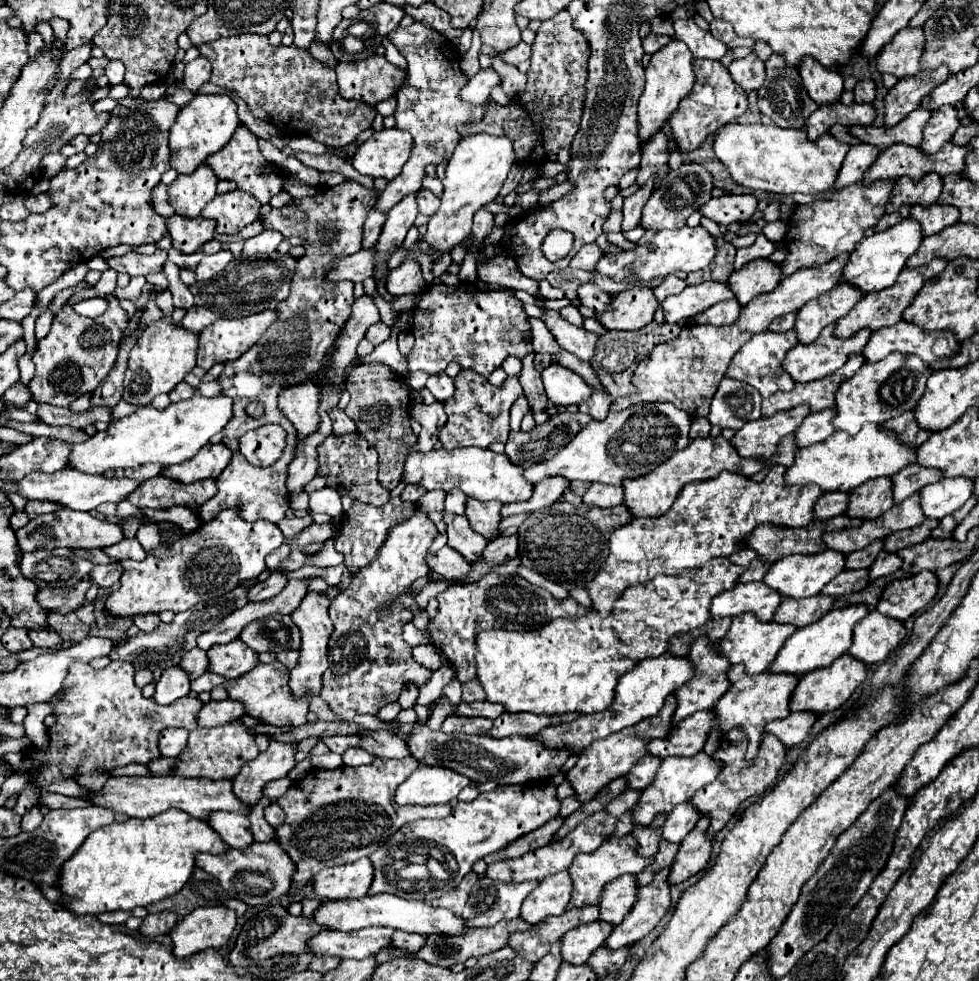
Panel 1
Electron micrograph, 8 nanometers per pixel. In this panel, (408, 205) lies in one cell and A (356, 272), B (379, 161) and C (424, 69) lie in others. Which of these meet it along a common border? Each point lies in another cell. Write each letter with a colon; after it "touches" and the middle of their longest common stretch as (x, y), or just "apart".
A: touches (374, 262)
B: apart
C: touches (400, 200)

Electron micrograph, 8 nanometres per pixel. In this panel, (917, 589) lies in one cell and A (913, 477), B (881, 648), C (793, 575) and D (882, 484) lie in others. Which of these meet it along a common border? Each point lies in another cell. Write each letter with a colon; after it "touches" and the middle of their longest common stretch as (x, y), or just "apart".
A: apart
B: touches (888, 616)
C: apart
D: apart

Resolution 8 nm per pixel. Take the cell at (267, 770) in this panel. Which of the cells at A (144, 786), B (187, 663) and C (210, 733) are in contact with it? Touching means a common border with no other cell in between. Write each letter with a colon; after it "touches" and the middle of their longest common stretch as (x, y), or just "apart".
A: touches (238, 796)
B: apart
C: touches (244, 764)

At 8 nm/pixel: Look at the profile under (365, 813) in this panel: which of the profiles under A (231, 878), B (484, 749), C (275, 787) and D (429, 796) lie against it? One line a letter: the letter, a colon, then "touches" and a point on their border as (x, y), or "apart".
A: touches (290, 859)
B: touches (416, 759)
C: touches (285, 793)
D: touches (414, 804)

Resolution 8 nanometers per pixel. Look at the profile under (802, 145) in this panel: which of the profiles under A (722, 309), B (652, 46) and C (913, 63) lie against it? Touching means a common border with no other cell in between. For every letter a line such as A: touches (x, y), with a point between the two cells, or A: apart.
A: apart
B: apart
C: apart

